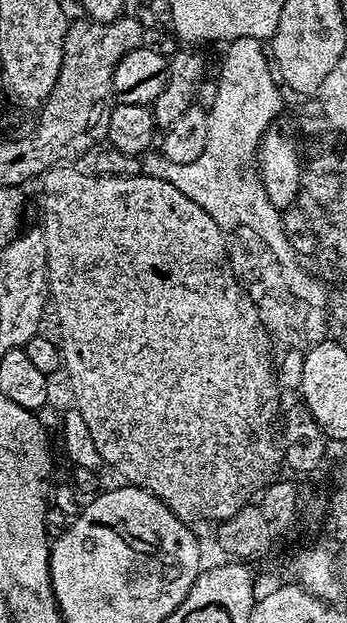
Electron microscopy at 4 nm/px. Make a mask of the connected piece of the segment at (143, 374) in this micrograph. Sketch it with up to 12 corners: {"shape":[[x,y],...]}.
{"shape":[[52,166],[101,463],[189,524],[282,470],[269,327],[174,184]]}

